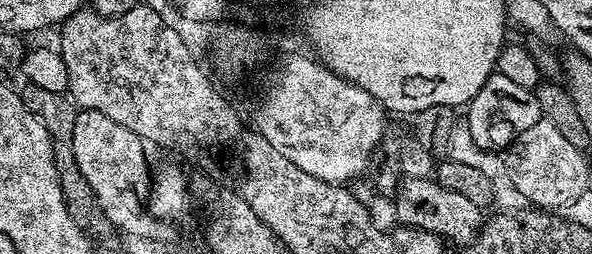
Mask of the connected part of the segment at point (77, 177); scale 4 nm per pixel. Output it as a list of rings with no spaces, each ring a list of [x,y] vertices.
[[[26,83],[24,87],[25,89],[20,89],[19,92],[21,100],[42,120],[49,131],[57,162],[57,173],[59,174],[61,189],[64,192],[65,205],[71,214],[71,218],[75,218],[75,222],[81,228],[86,229],[90,237],[114,235],[115,229],[112,222],[105,217],[103,206],[99,204],[99,198],[95,198],[91,186],[87,184],[87,178],[83,178],[83,173],[75,162],[73,143],[75,142],[75,118],[78,109],[72,99],[68,95],[43,90],[31,83]]]

